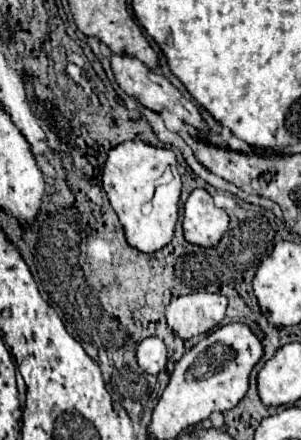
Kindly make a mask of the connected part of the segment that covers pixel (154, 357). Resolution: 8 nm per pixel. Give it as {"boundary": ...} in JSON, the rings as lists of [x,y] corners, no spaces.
{"boundary":[[[148,337],[138,347],[138,365],[146,373],[160,373],[166,367],[166,345],[158,337]]]}

